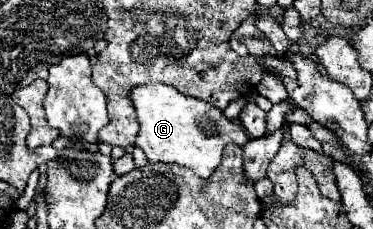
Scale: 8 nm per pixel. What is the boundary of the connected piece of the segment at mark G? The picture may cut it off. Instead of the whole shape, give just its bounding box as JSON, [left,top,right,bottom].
[129,84,247,178]

